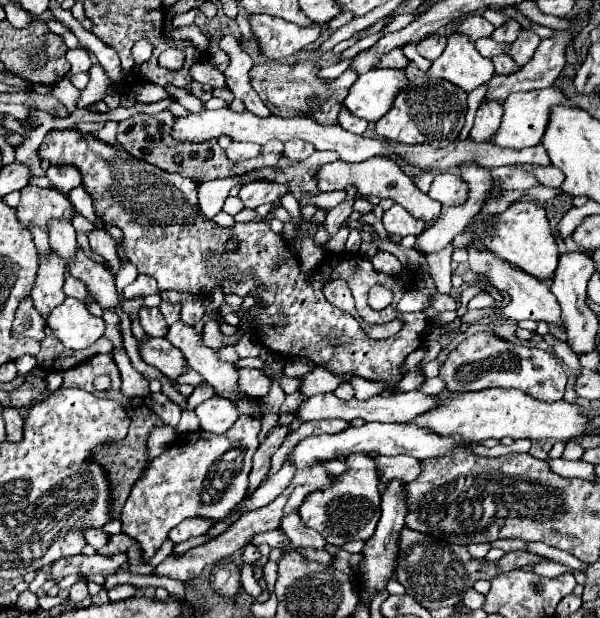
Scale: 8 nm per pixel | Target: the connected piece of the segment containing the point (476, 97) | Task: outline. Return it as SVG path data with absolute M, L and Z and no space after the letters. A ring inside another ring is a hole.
M483 84L468 94L467 98L468 110L465 116L464 128L462 129L462 131L458 136L459 140L466 139L469 136L470 130L474 124L476 111L481 104L480 102L482 102L482 100L485 97L487 89L488 84Z

